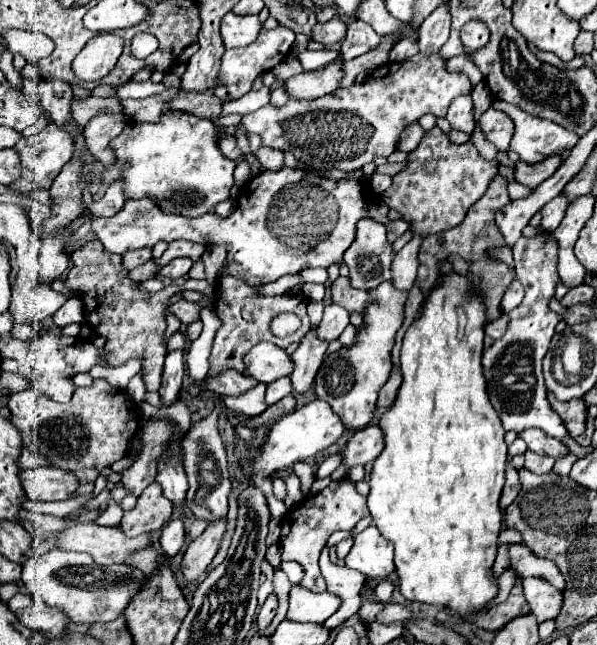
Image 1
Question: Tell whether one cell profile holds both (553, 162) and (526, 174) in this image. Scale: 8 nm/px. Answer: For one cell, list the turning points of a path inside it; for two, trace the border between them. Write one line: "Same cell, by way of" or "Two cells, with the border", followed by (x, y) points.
Same cell, by way of (540, 175)

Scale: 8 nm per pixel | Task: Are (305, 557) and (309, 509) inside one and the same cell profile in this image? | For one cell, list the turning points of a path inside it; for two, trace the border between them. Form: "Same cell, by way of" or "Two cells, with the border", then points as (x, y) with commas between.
Same cell, by way of (298, 533)

